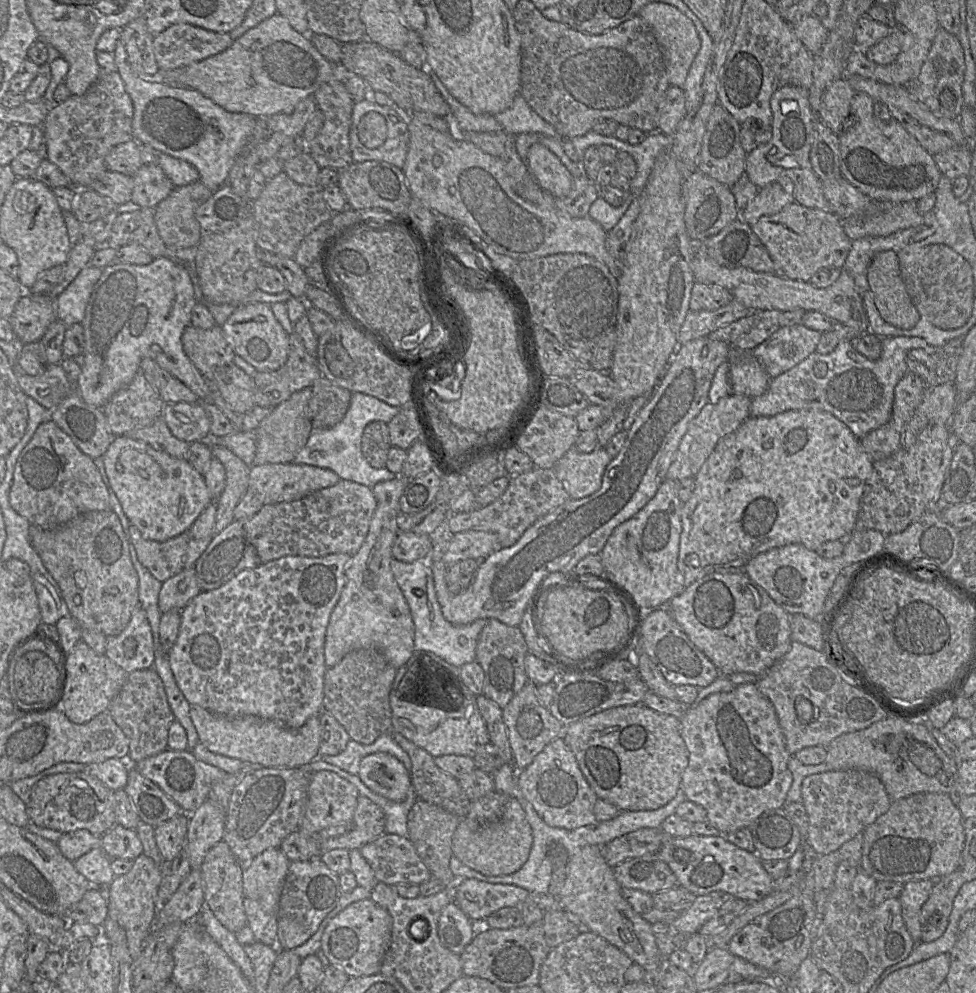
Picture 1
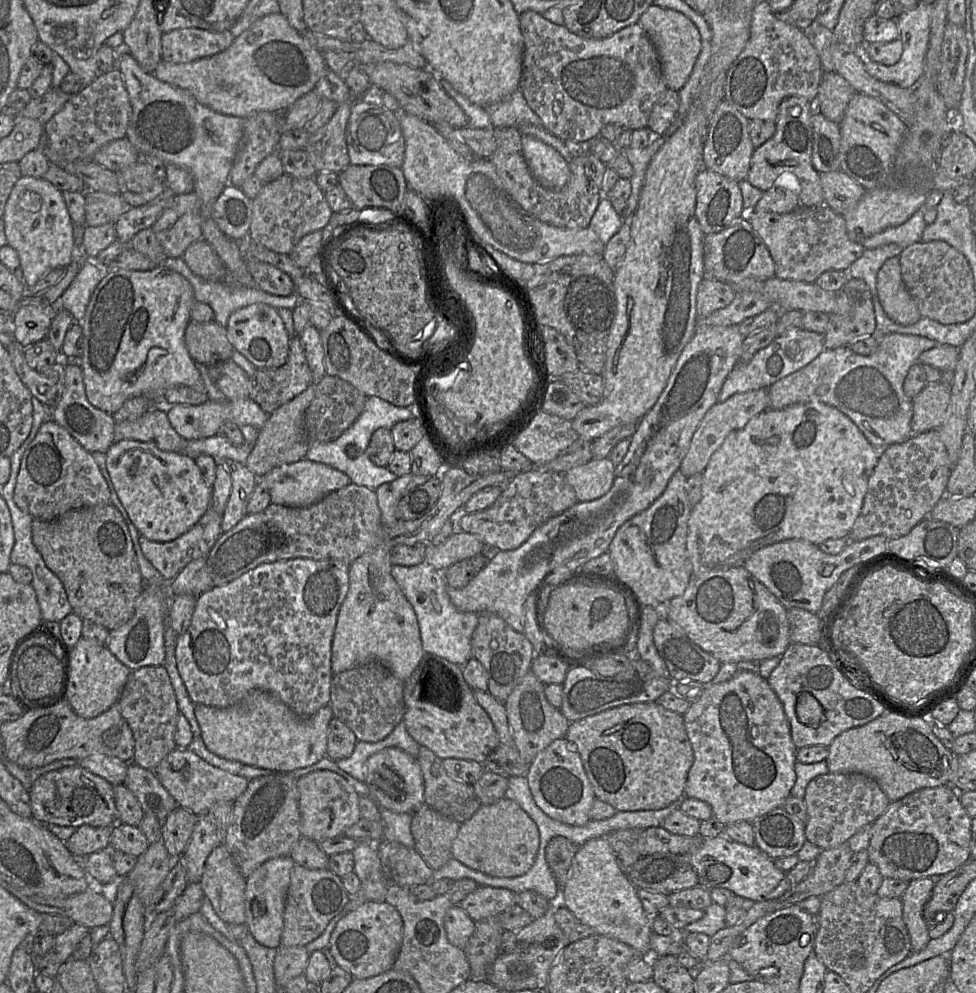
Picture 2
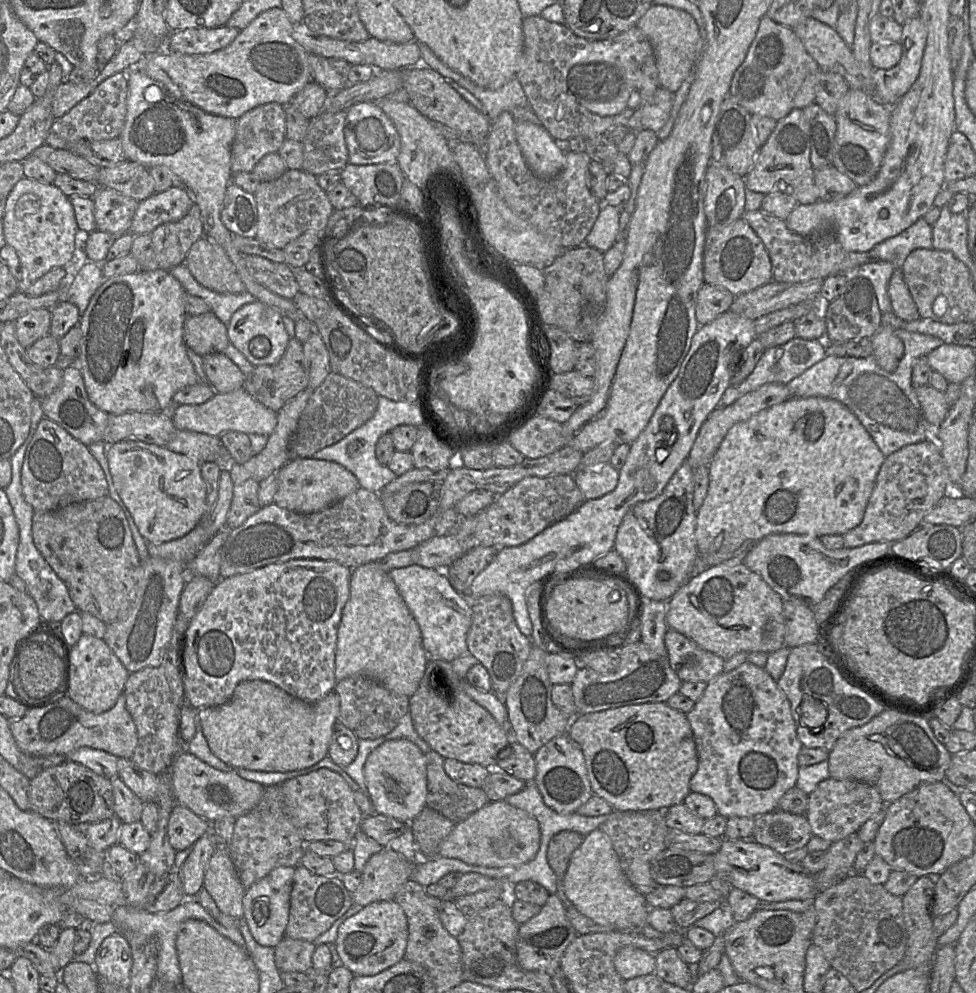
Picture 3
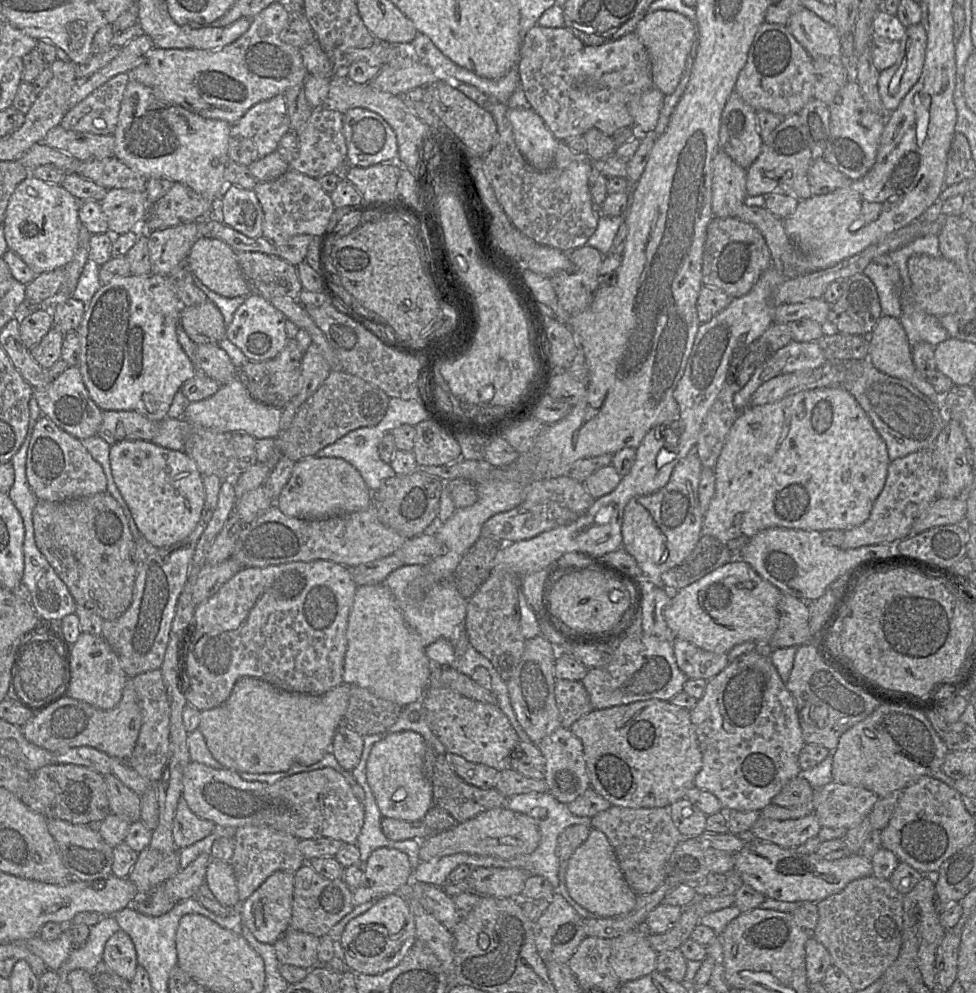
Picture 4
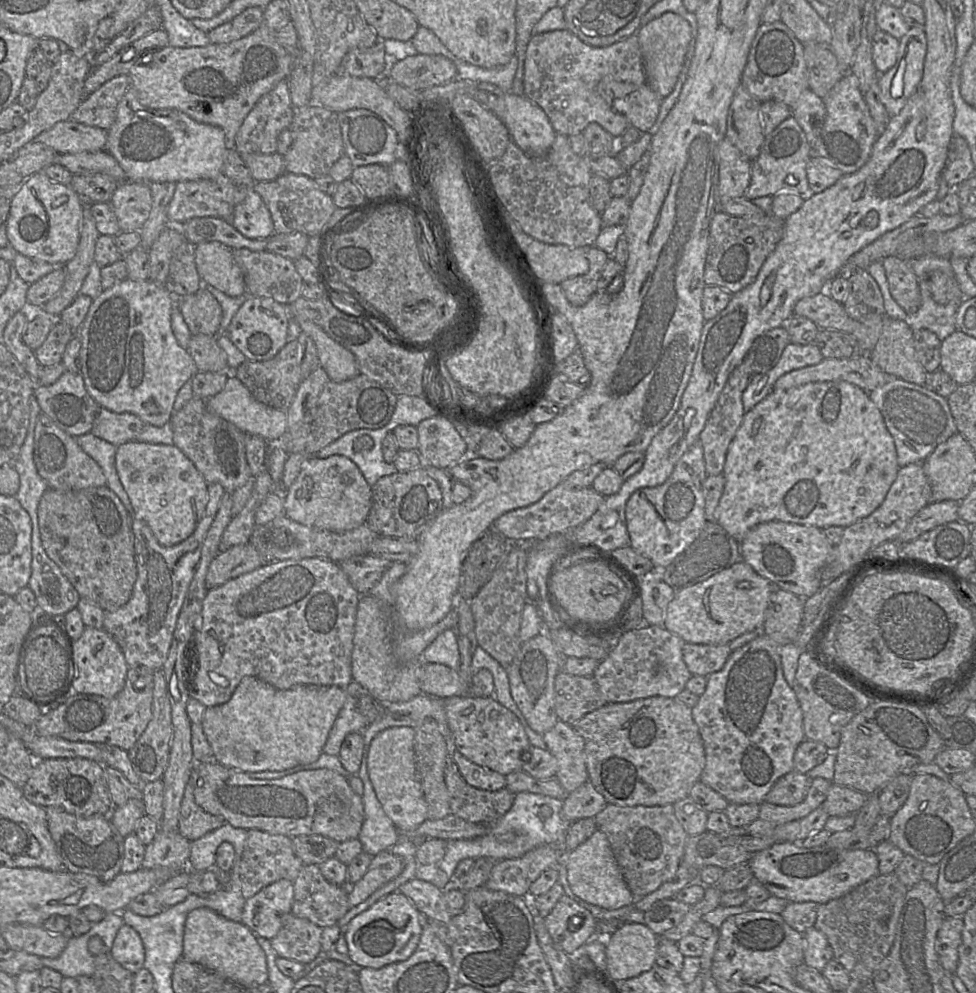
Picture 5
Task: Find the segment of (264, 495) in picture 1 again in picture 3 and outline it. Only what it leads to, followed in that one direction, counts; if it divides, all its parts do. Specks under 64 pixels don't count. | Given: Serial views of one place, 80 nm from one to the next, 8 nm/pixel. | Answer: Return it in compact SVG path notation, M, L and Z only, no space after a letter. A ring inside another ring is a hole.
M314 458L290 459L277 472L278 490L273 502L281 508L309 514L321 511L361 486L356 476L342 465Z

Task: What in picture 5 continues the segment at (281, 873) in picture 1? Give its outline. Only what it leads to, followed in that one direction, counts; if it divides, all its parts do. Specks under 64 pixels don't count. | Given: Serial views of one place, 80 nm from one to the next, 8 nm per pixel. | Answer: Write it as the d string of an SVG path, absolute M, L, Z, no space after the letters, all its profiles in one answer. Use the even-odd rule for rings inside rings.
M276 881L245 901L242 923L265 939L273 939L279 932L283 917L292 912L294 883Z

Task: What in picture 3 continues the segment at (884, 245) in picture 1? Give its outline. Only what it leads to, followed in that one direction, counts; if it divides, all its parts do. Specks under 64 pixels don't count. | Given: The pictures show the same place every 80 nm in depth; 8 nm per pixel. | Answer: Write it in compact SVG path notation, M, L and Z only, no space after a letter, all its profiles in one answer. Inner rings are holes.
M878 260L864 263L847 275L867 278L875 290L880 311L890 313L892 306L888 295L888 285L894 270L891 262Z

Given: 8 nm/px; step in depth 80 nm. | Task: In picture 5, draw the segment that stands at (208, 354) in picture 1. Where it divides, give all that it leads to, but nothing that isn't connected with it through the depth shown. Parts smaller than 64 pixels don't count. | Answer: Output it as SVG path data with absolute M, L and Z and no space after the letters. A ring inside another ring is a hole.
M206 285L178 299L178 306L192 335L218 335L222 307Z

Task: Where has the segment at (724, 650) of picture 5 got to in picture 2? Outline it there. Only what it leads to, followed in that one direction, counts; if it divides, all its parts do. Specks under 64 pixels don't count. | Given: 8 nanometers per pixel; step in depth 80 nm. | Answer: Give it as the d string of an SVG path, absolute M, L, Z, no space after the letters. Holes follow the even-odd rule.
M666 617L657 622L653 640L674 683L697 681L707 684L720 671L722 663L692 642Z

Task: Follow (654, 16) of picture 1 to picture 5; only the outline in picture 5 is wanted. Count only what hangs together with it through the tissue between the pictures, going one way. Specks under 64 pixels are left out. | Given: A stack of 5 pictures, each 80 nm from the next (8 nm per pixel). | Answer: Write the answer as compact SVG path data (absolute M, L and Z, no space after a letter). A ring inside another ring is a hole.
M667 12L641 26L636 35L642 53L646 84L663 99L673 91L684 64L691 40L690 25L680 15Z

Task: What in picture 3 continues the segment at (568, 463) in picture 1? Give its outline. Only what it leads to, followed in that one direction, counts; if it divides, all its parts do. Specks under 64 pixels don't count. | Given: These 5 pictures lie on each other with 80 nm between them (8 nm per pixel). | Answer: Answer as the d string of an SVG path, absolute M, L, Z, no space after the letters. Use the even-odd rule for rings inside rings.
M607 462L578 469L573 475L584 499L592 500L598 499L616 488L619 470Z

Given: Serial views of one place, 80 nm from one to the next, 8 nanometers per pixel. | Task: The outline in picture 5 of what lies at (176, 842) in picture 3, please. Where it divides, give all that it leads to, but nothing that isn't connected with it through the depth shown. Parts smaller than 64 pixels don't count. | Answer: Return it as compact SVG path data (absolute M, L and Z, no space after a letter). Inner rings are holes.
M193 784L186 785L181 802L177 831L190 842L226 824L220 816L205 812L194 800Z

